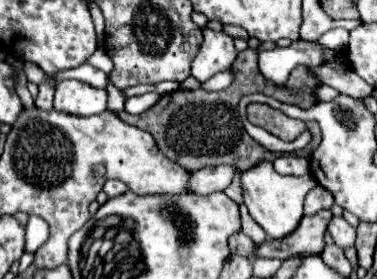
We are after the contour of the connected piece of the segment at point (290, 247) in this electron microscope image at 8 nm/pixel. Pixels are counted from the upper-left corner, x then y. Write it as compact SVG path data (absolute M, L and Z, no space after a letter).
M321 210L313 216L303 216L299 228L281 240L267 240L259 246L261 258L279 258L287 260L291 256L299 256L303 252L307 254L321 254L325 242L323 232L329 226L329 220L333 218L331 210Z

